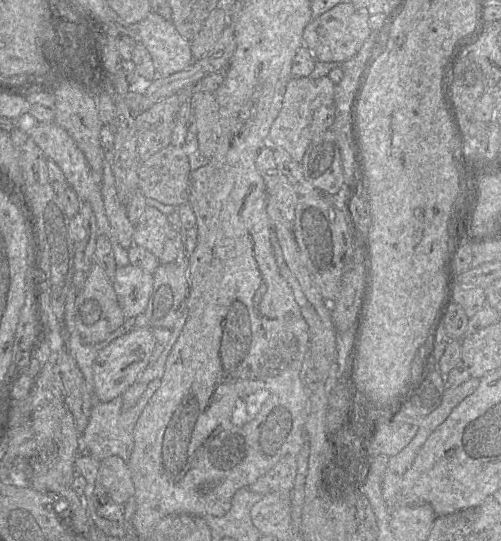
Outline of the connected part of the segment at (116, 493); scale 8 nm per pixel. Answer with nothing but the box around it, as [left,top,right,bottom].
[95,455,135,505]

